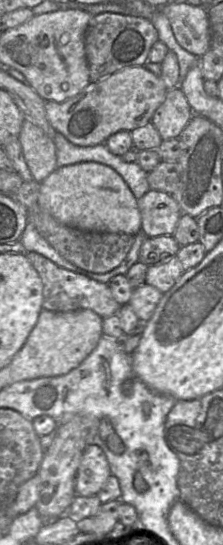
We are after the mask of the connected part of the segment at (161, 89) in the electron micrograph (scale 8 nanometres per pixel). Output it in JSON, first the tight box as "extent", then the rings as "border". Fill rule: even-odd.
{"extent":[45,66,168,146],"border":[[[144,66],[123,68],[96,82],[90,82],[75,97],[62,103],[45,102],[47,118],[56,132],[62,134],[70,143],[78,146],[95,146],[105,143],[113,134],[121,131],[133,131],[151,122],[157,108],[164,102],[168,89],[163,80]]]}

